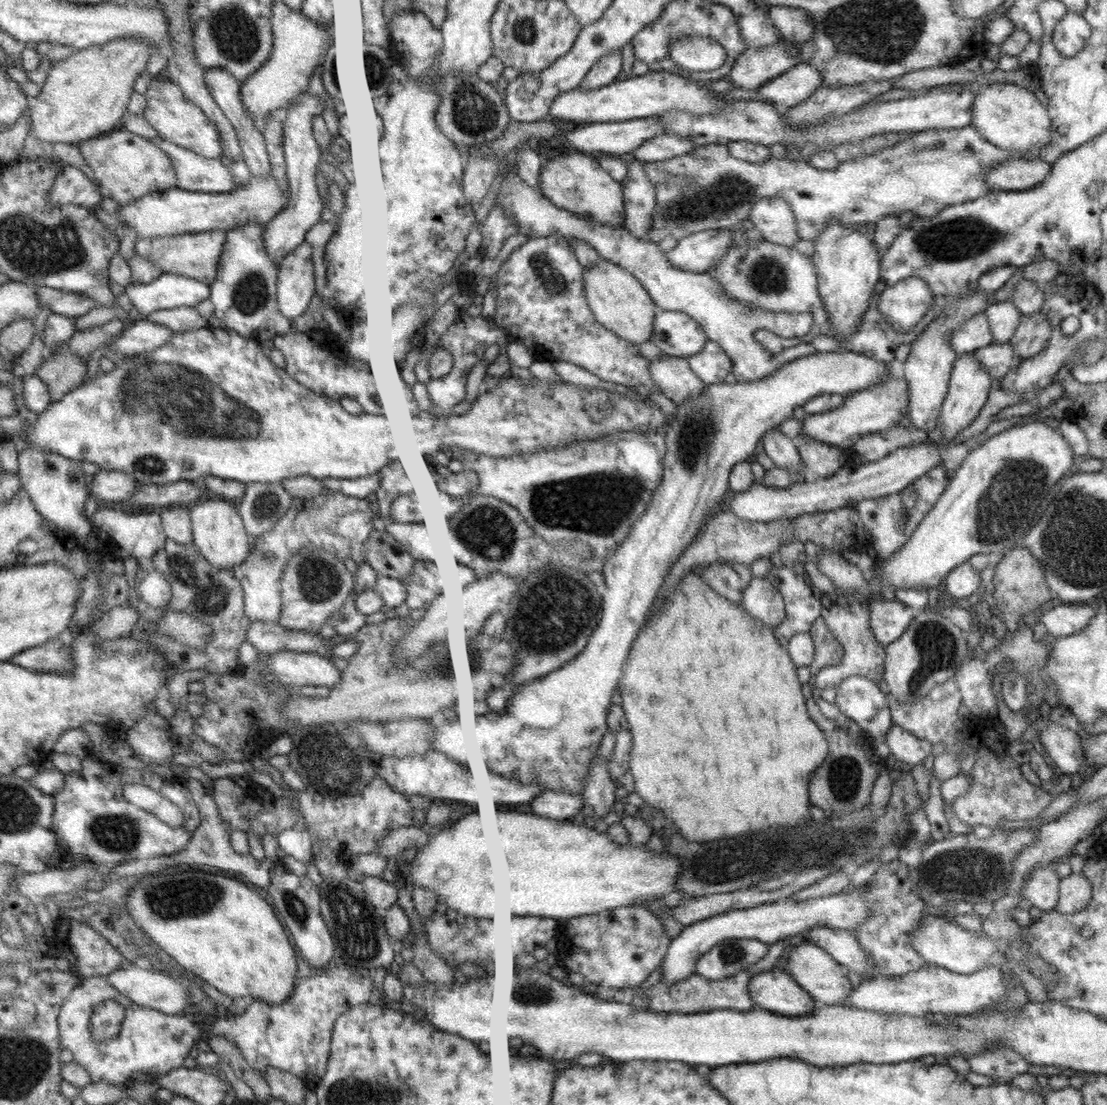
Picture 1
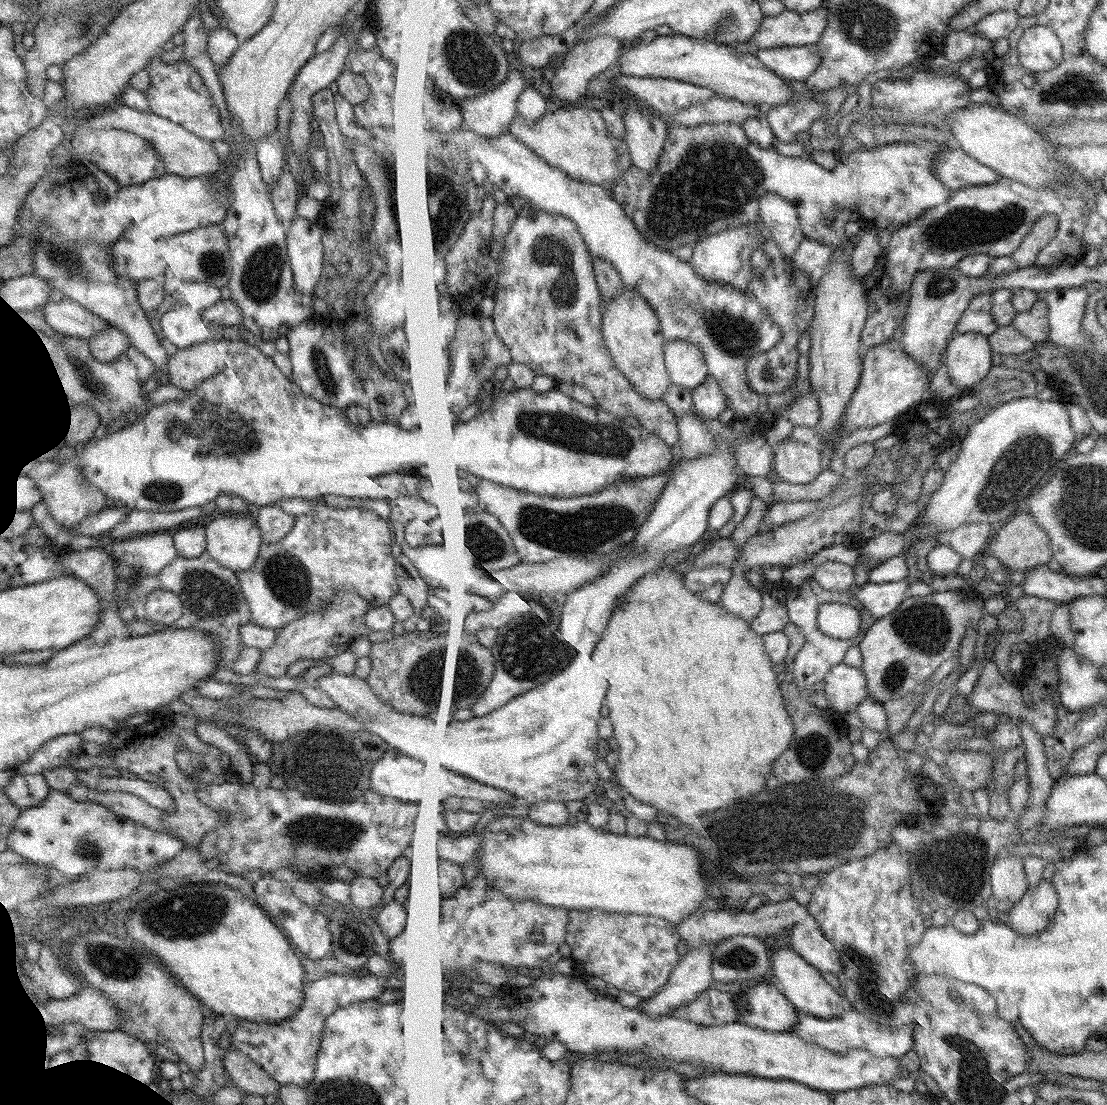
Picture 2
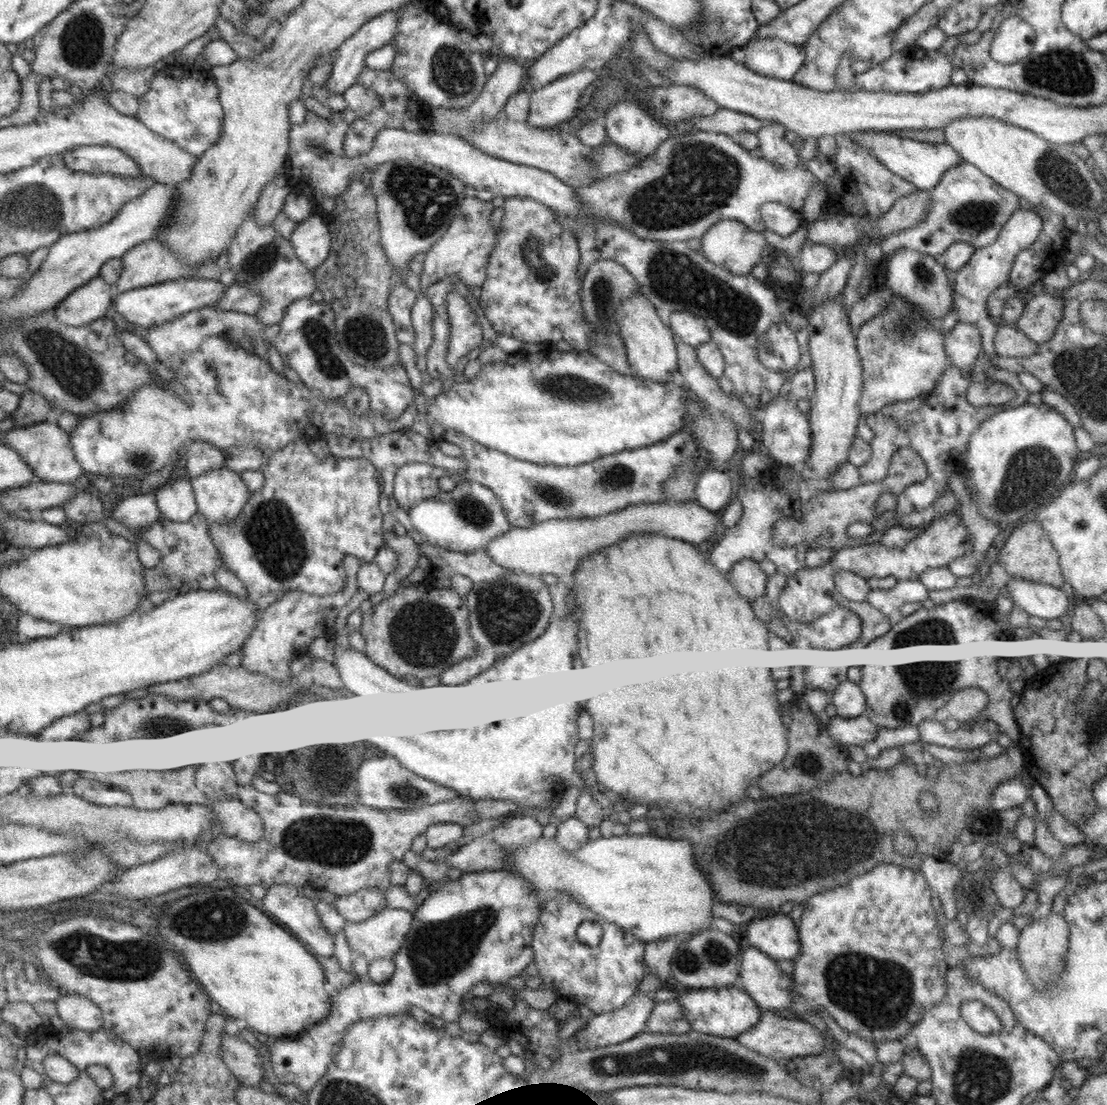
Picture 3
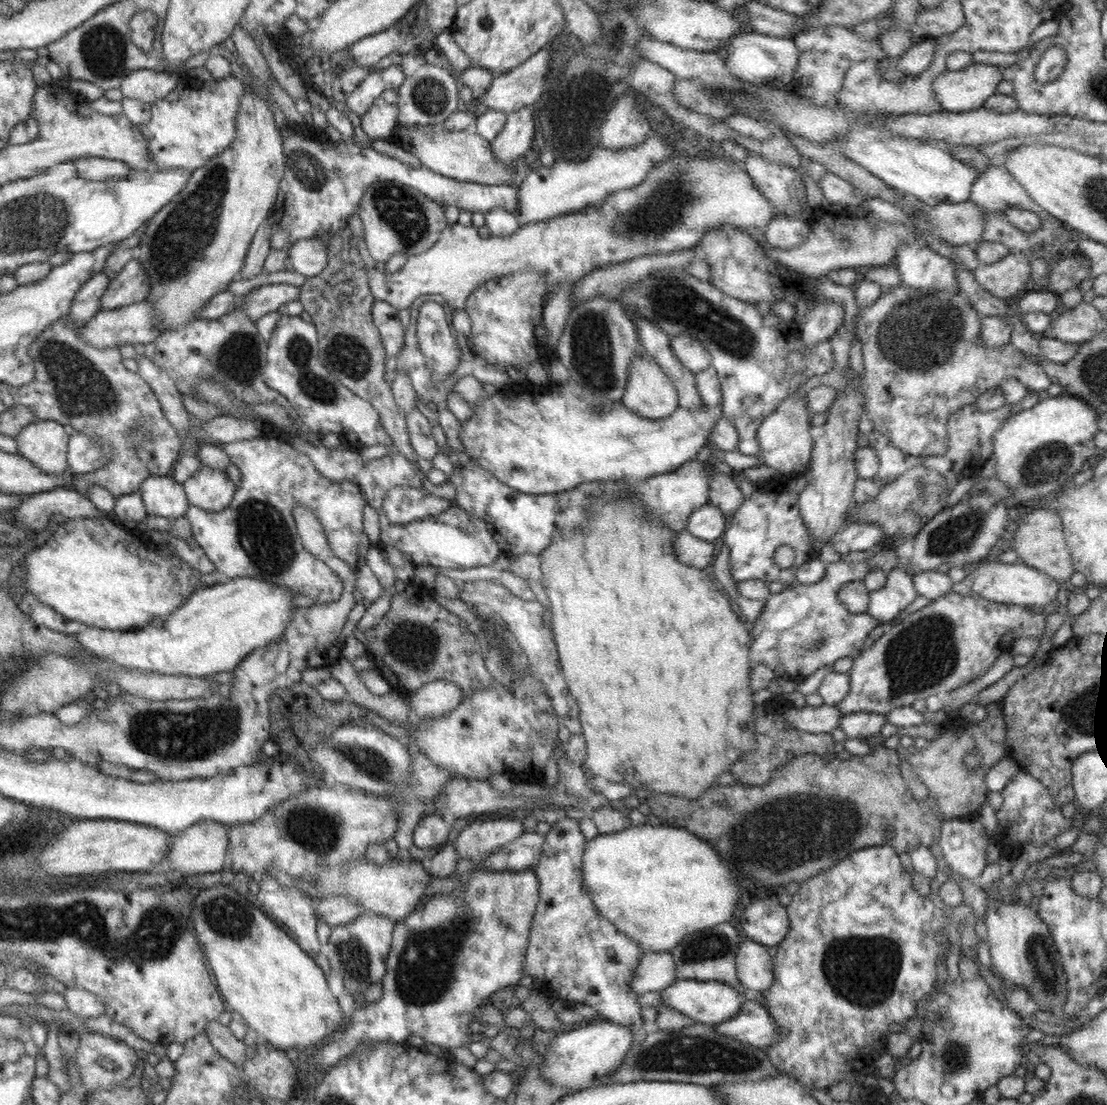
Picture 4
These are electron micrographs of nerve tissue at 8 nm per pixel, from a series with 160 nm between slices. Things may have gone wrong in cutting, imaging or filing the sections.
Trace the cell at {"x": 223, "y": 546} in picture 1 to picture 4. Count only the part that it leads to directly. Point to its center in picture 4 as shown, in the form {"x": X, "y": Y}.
{"x": 210, "y": 489}

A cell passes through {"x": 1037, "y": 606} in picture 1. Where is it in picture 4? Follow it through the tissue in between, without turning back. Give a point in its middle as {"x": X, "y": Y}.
{"x": 1039, "y": 540}

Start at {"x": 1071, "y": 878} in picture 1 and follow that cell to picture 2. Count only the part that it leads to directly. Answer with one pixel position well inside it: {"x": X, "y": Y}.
{"x": 1034, "y": 910}

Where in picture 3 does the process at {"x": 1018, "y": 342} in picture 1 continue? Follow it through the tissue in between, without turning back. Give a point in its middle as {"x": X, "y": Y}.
{"x": 1041, "y": 314}

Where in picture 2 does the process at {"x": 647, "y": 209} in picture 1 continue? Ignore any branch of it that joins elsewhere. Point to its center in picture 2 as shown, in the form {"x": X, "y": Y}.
{"x": 644, "y": 136}

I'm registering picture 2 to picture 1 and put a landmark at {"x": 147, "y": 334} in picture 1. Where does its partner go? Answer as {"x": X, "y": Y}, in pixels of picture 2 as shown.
{"x": 182, "y": 364}

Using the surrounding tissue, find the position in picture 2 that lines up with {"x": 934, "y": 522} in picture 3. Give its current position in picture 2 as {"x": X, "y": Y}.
{"x": 931, "y": 512}

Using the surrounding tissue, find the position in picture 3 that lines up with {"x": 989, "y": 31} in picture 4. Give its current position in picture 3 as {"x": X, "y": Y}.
{"x": 950, "y": 13}

